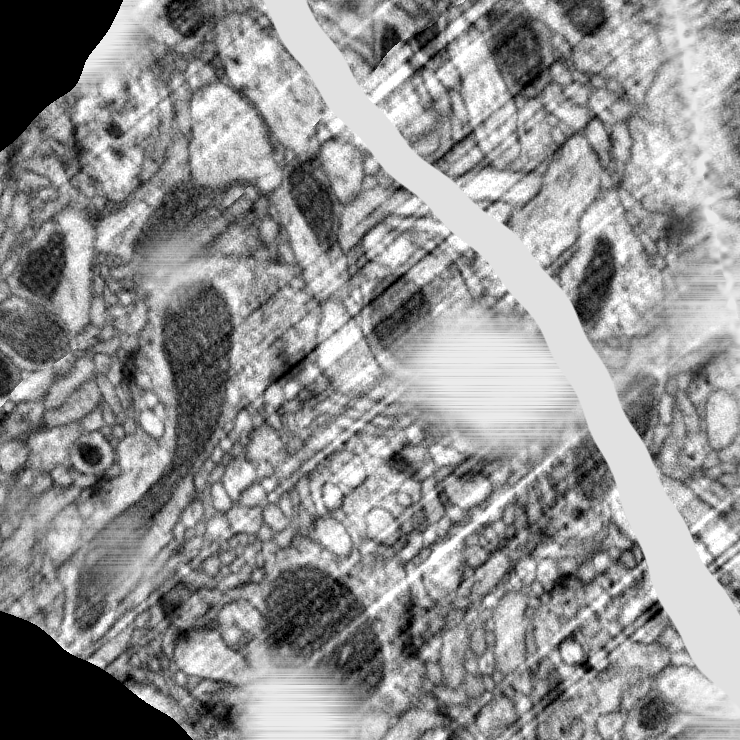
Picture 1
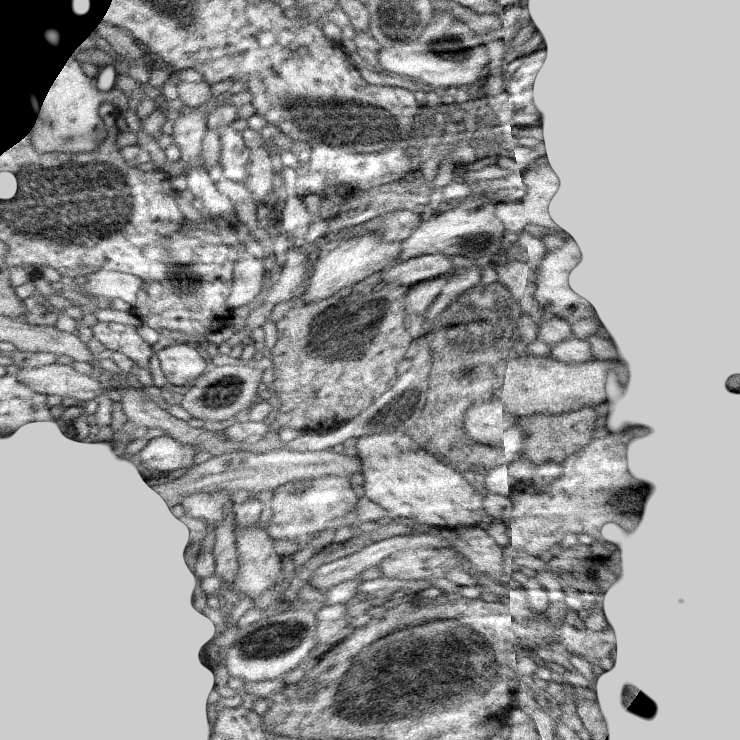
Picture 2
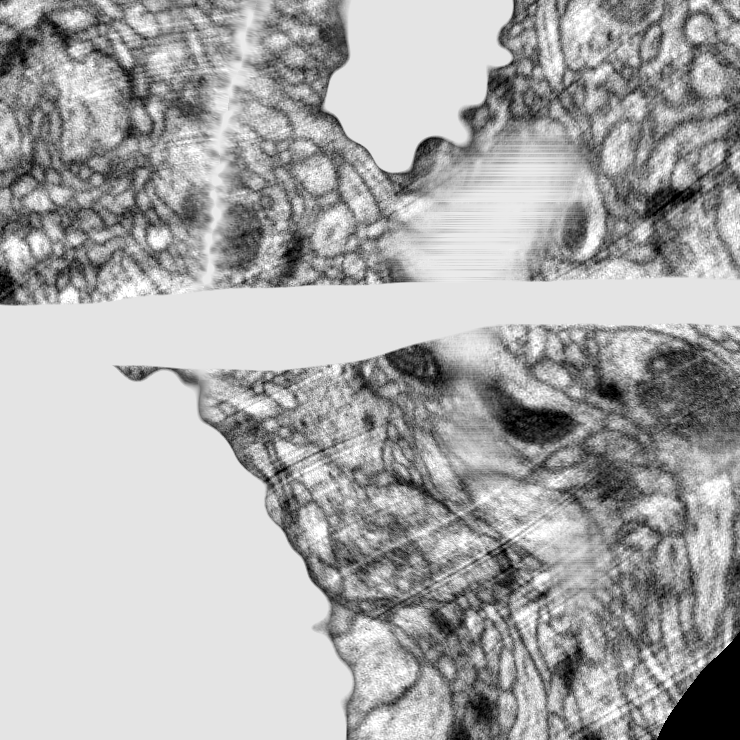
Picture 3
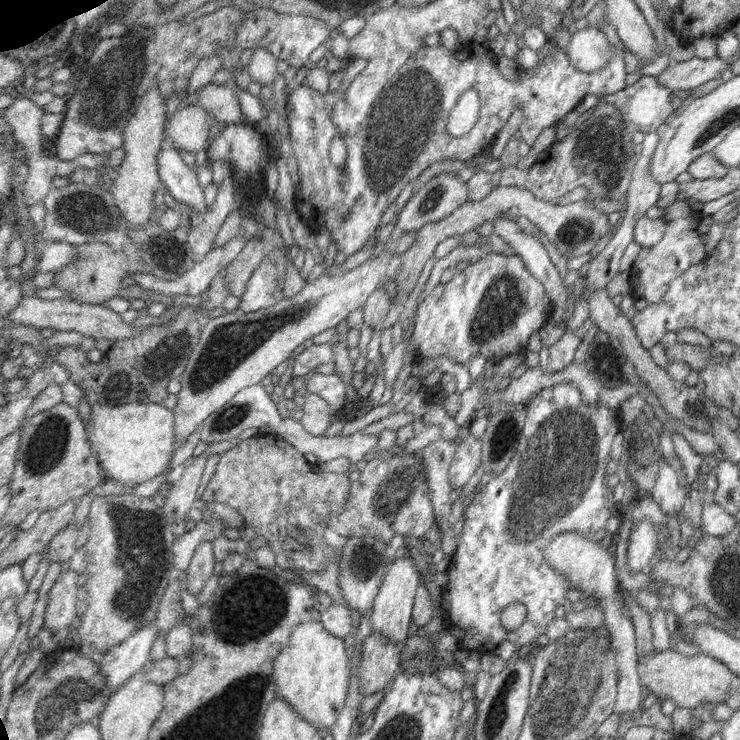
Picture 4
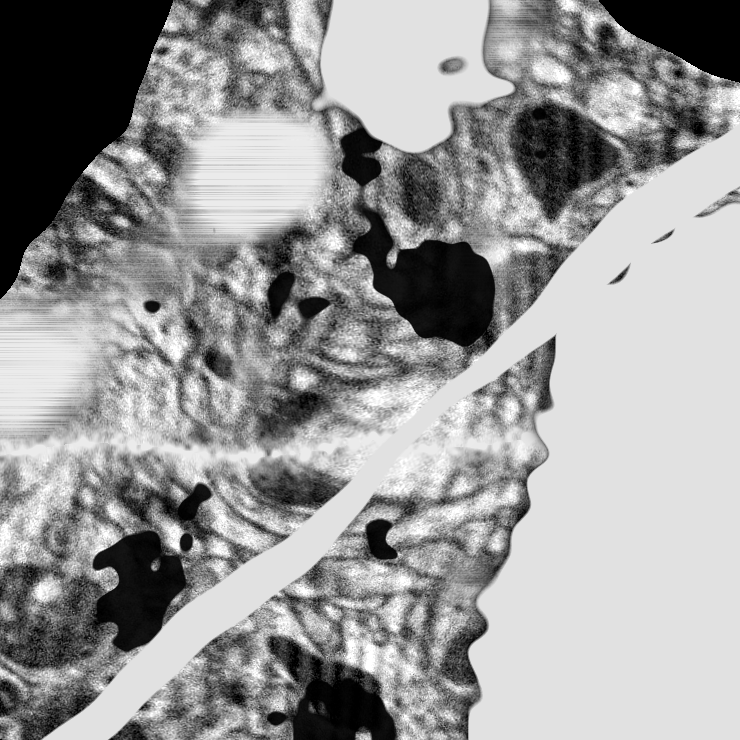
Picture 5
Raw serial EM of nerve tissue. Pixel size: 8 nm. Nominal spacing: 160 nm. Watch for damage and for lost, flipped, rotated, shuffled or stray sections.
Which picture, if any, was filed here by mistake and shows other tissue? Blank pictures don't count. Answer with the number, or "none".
5

